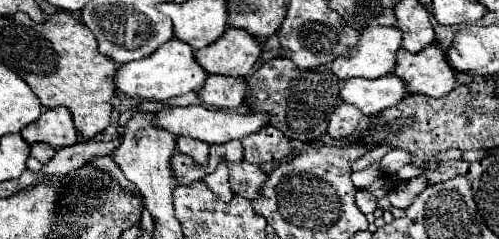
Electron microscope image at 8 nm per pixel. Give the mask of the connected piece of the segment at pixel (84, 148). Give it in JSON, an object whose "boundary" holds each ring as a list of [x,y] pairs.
{"boundary":[[[87,140],[87,142],[77,142],[73,146],[59,148],[57,154],[53,156],[53,160],[41,170],[41,178],[63,176],[63,174],[75,172],[77,168],[81,168],[87,162],[91,162],[93,158],[111,154],[117,146],[119,146],[119,140],[111,140],[111,142]]]}

